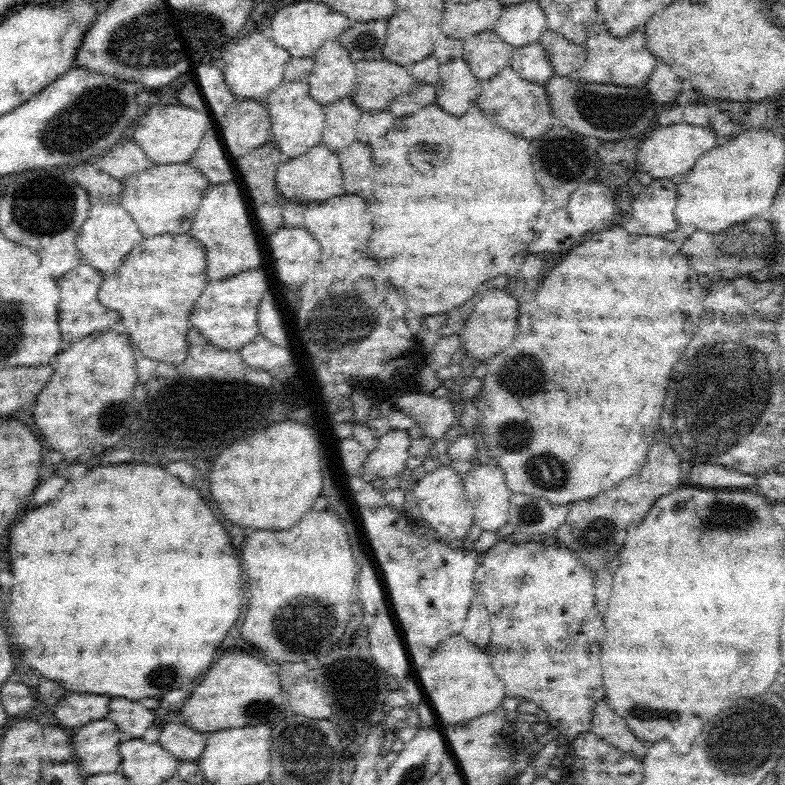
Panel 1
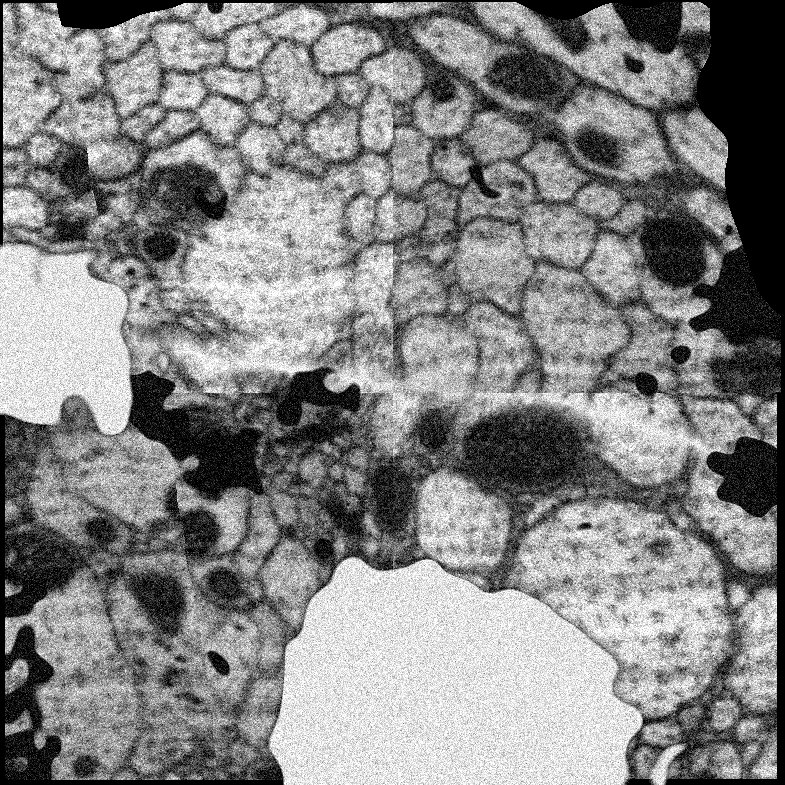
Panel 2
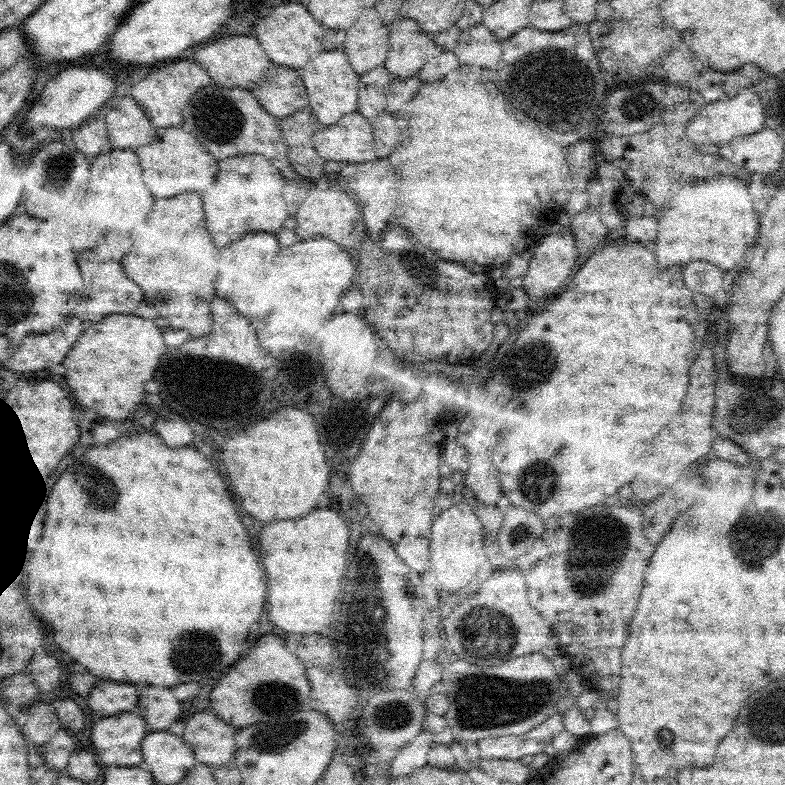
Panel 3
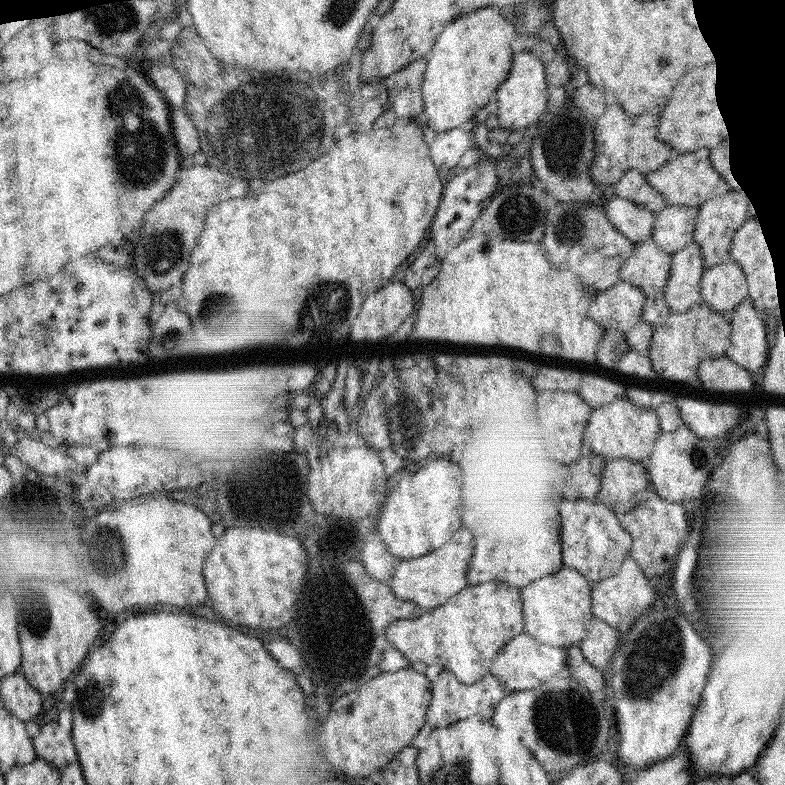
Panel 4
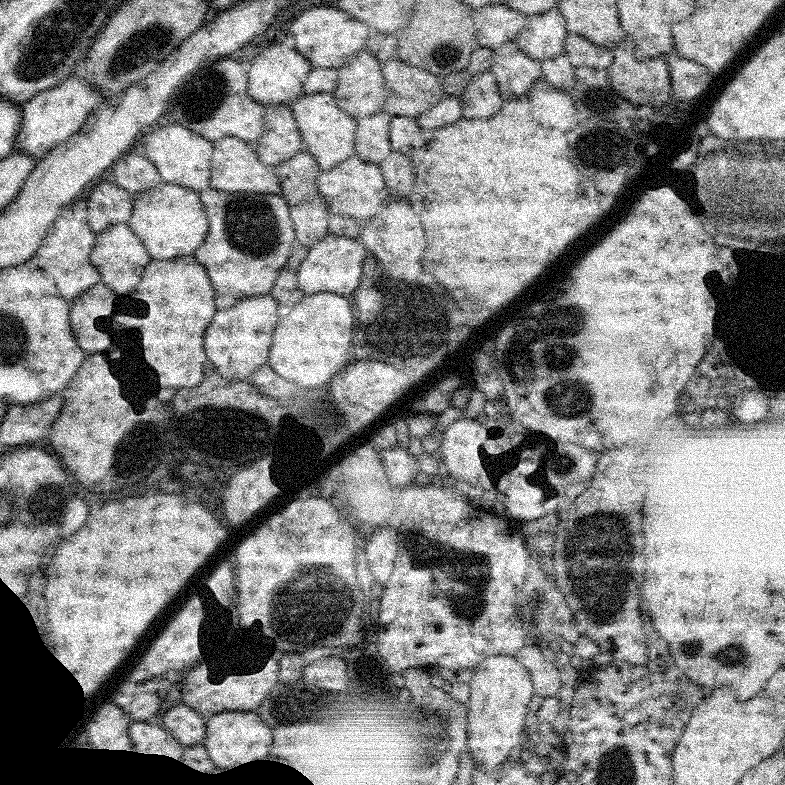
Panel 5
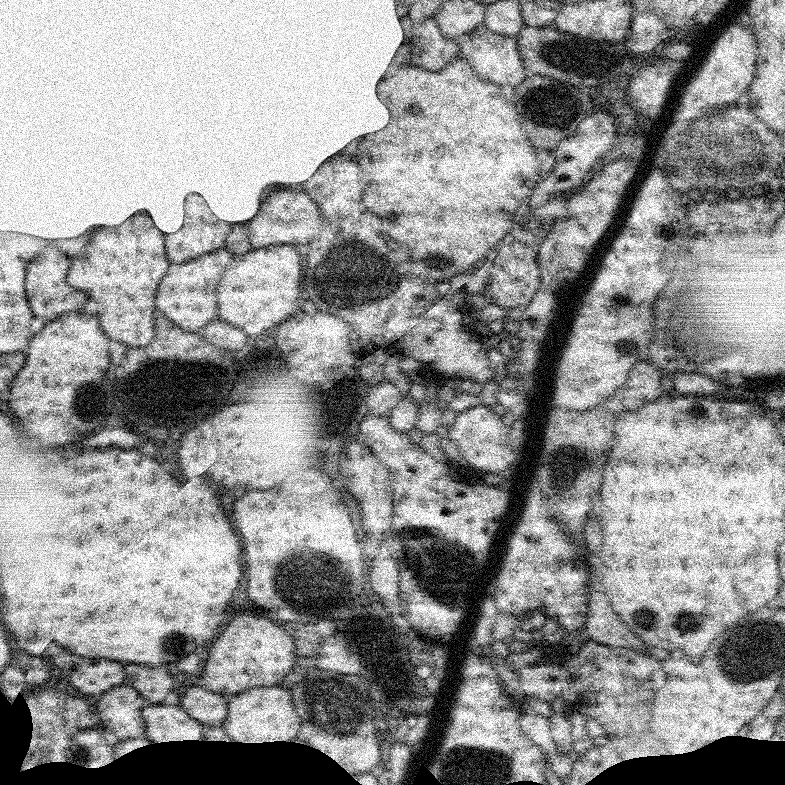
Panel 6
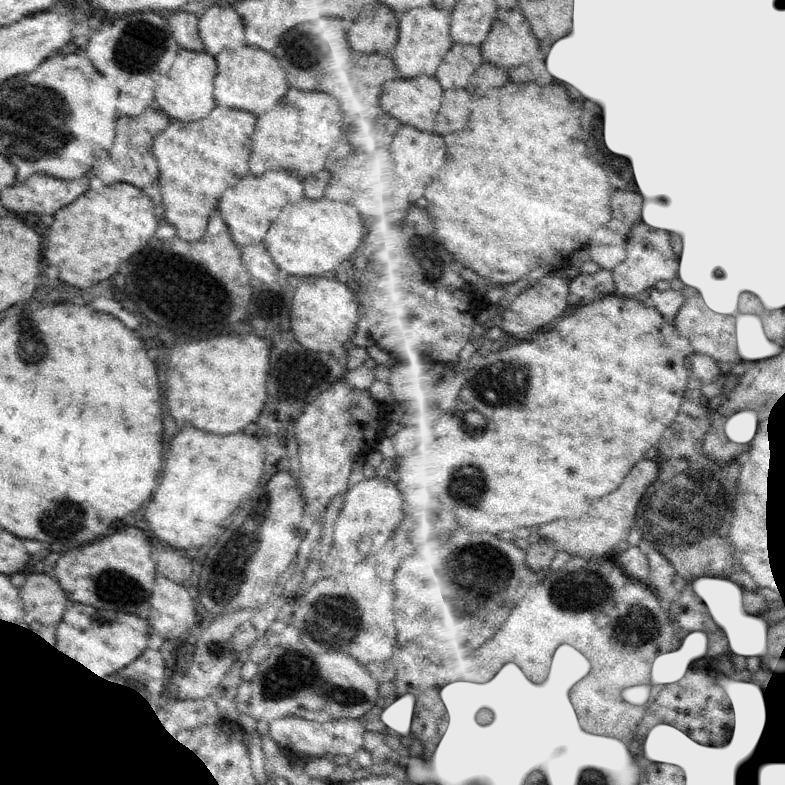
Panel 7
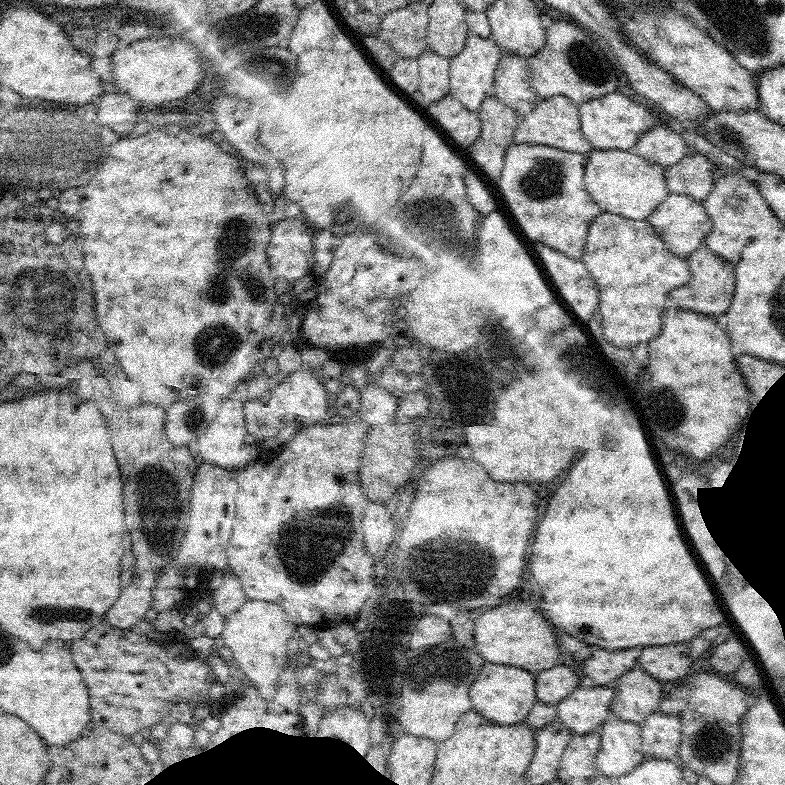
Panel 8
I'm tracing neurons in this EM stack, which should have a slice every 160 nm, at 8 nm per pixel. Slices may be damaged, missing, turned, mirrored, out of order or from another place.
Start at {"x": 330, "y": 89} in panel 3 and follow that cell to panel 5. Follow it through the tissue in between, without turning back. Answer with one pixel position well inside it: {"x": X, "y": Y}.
{"x": 330, "y": 134}

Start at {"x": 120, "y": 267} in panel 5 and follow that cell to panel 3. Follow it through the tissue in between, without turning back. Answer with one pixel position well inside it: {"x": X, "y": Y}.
{"x": 117, "y": 199}

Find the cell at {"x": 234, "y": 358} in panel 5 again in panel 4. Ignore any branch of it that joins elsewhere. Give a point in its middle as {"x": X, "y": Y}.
{"x": 430, "y": 578}

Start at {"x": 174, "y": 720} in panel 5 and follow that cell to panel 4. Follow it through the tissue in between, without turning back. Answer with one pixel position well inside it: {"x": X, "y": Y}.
{"x": 16, "y": 694}

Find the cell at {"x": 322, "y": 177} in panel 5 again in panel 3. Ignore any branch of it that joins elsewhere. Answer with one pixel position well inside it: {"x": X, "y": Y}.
{"x": 350, "y": 140}

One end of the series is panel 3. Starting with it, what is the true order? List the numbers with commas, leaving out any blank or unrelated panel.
3, 7, 2, 4, 1, 6, 8, 5

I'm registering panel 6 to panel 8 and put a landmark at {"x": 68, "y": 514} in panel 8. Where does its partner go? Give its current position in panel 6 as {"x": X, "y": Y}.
{"x": 661, "y": 494}

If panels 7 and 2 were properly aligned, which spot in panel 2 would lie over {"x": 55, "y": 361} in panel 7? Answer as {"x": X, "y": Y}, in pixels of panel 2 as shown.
{"x": 627, "y": 560}

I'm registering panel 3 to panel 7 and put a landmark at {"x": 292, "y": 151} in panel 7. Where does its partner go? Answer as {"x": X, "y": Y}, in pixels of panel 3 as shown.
{"x": 246, "y": 215}

